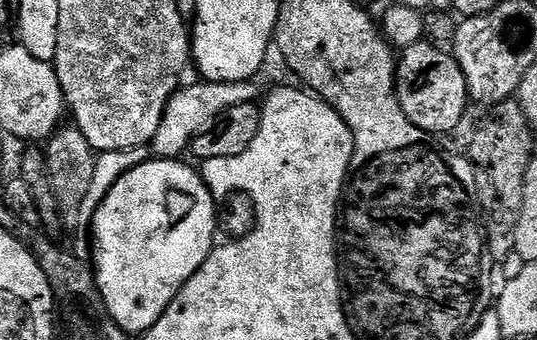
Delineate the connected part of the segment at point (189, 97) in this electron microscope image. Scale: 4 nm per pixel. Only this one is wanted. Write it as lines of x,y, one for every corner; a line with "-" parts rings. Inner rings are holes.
201,80
200,85
188,85
177,89
176,94
166,103
162,123
150,146
151,152
160,159
180,159
192,148
193,141
201,137
230,107
239,107
241,103
256,101
261,96
255,80
239,81
229,85
219,85
213,81
-
260,93
260,94
259,94
-
156,152
156,153
155,153

